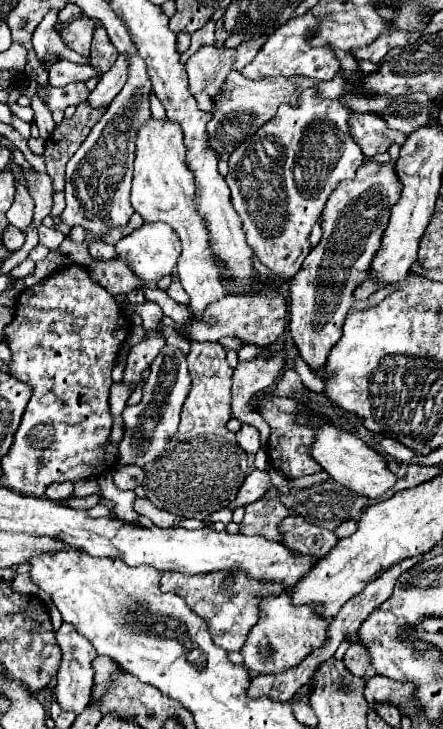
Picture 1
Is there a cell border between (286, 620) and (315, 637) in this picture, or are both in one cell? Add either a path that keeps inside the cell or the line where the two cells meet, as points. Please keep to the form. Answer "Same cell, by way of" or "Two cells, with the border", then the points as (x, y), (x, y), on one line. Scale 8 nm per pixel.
Same cell, by way of (303, 628)

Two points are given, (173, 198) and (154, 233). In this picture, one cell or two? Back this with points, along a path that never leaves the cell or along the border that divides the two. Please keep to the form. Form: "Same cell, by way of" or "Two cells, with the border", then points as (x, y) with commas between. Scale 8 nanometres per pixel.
Two cells, with the border (144, 223), (162, 222), (171, 226), (178, 234), (182, 244), (182, 252), (176, 265), (175, 276)

